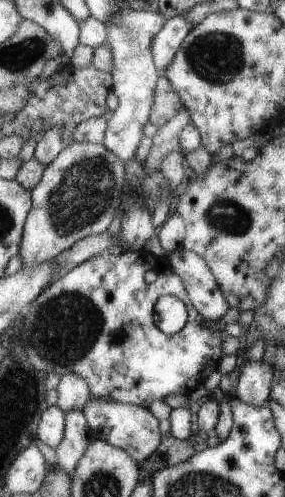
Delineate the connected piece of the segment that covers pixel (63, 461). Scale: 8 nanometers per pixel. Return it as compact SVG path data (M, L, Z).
M75 409L66 412L65 420L65 436L55 451L58 465L72 477L80 458L94 439L83 410Z

